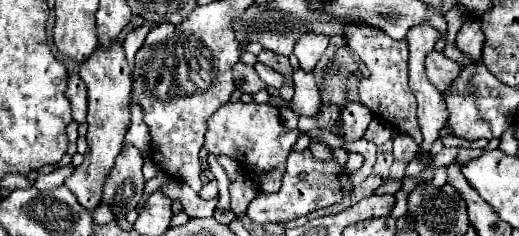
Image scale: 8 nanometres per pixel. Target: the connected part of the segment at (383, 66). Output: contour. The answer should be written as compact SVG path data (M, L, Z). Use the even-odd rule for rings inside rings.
M348 26L346 40L350 44L350 50L368 66L370 76L366 82L358 82L358 94L360 102L368 106L376 116L392 124L396 130L408 134L414 138L416 144L422 142L422 132L418 126L416 116L416 98L412 96L412 90L408 86L408 46L406 40L392 40L384 32L372 28L372 26Z

